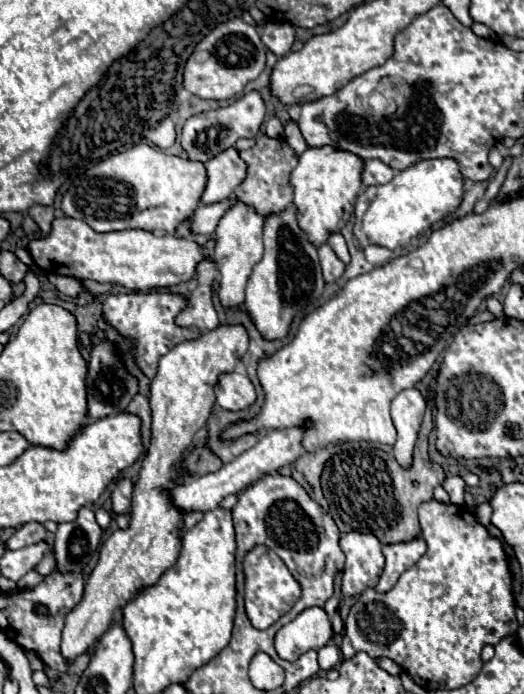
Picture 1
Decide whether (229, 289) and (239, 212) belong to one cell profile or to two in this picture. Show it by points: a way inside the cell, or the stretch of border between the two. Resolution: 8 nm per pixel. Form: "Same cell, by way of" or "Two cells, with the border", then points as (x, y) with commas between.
Same cell, by way of (235, 258), (229, 242)

